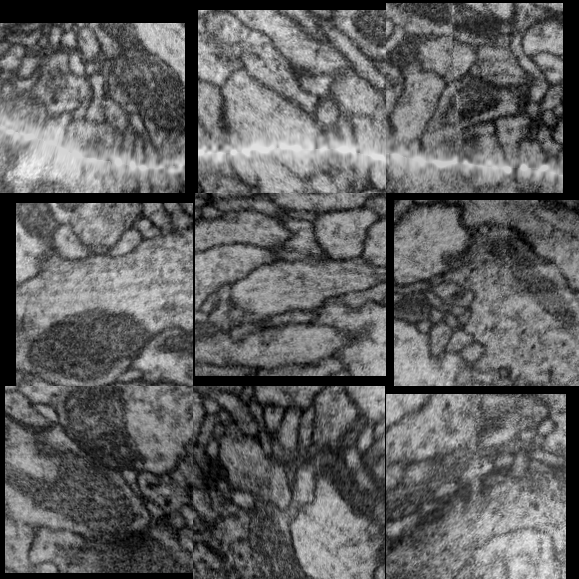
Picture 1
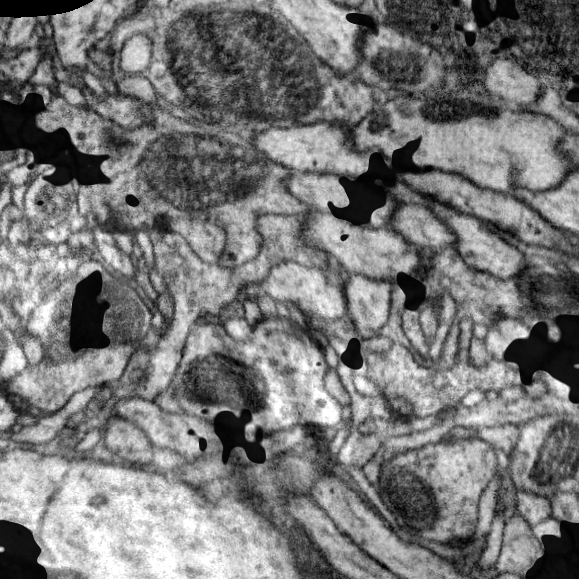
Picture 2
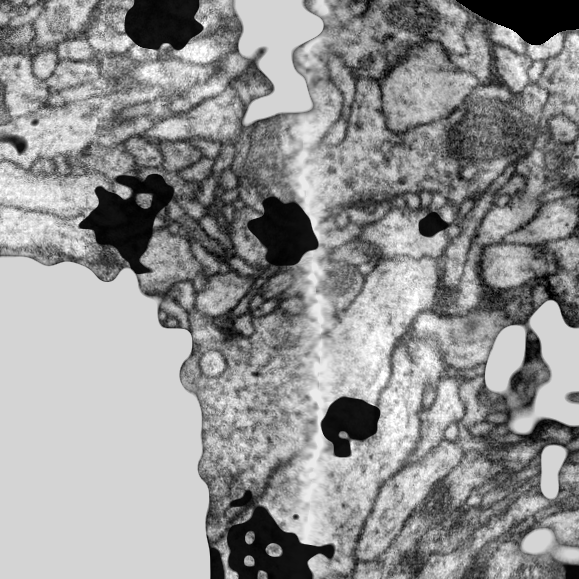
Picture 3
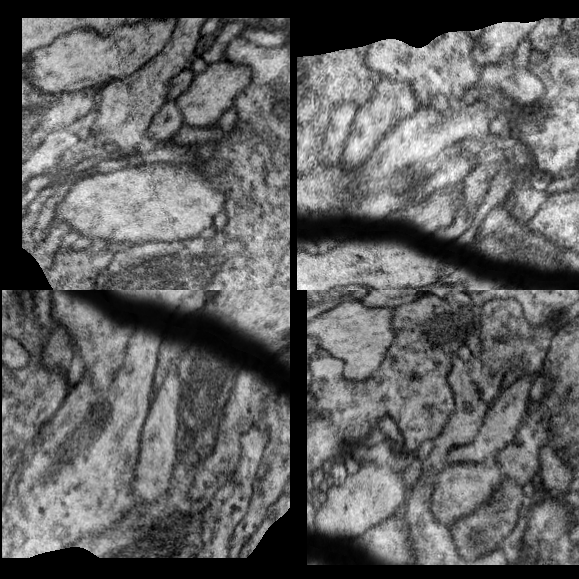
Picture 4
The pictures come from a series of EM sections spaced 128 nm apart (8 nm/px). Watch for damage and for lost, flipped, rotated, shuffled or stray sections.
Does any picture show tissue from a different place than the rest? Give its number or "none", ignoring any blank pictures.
2

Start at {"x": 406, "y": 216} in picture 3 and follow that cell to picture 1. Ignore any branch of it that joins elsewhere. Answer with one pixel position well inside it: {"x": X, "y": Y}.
{"x": 342, "y": 232}

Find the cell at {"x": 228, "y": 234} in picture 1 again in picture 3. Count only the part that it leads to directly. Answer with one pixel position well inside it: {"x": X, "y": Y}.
{"x": 505, "y": 267}

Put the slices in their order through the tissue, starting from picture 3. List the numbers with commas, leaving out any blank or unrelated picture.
3, 4, 1

